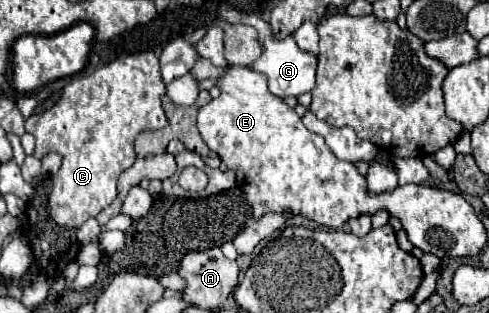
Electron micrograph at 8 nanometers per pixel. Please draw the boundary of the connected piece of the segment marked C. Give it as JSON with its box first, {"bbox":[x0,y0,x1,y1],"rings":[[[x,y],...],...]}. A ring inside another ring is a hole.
{"bbox":[26,52,168,228],"rings":[[[138,52],[118,58],[102,68],[96,68],[92,74],[70,80],[60,100],[42,114],[32,114],[26,120],[26,132],[36,138],[34,156],[42,160],[46,154],[58,154],[62,158],[60,170],[52,176],[52,192],[48,196],[50,218],[64,228],[80,228],[88,218],[96,218],[106,206],[114,202],[118,196],[118,178],[124,170],[128,170],[134,160],[134,140],[140,132],[146,130],[162,130],[168,126],[168,118],[162,110],[162,96],[166,92],[166,84],[162,82],[158,70],[158,58],[154,52]]]}

